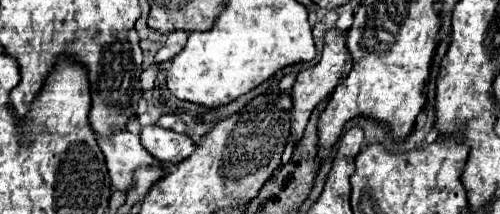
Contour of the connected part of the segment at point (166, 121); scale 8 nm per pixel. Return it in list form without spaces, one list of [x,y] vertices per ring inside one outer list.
[[[166,114],[166,116],[162,116],[162,118],[158,120],[158,124],[160,124],[162,128],[172,130],[172,132],[180,132],[180,134],[184,134],[184,122],[182,122],[178,116],[174,116],[174,114]]]

